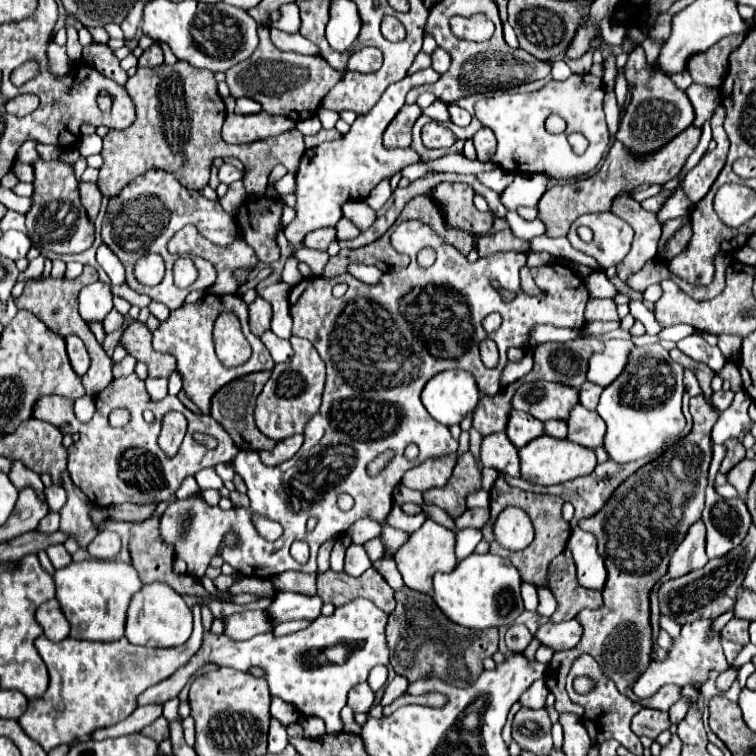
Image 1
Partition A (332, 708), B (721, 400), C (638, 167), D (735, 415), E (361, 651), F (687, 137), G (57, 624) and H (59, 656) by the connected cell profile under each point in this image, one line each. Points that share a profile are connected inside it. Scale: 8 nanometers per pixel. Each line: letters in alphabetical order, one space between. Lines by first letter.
A E
B
C F
D
G
H

